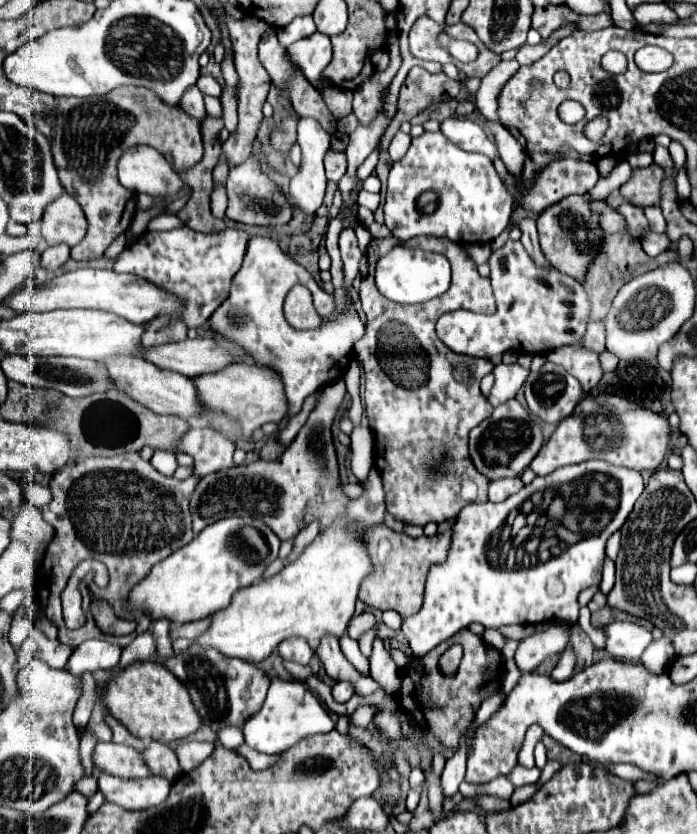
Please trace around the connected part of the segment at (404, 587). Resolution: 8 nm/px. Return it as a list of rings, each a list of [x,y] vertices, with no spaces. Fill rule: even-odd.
[[[381,525],[379,529],[371,529],[371,541],[367,541],[367,549],[371,553],[371,559],[375,561],[375,573],[363,581],[359,599],[373,607],[373,609],[393,609],[401,617],[409,617],[417,613],[423,605],[423,591],[425,591],[425,581],[429,567],[435,563],[443,563],[447,559],[447,553],[451,549],[451,539],[453,531],[445,529],[433,537],[417,537],[411,539],[407,535],[397,535],[389,527]]]

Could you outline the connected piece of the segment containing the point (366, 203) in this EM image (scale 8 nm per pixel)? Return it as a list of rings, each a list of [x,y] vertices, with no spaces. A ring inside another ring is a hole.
[[[359,191],[357,203],[363,205],[363,207],[367,207],[367,209],[371,209],[371,211],[375,211],[379,207],[379,195],[373,195],[369,191]]]

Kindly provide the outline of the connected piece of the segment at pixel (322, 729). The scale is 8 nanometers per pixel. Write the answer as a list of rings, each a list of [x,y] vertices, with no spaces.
[[[273,679],[263,707],[259,709],[259,713],[251,715],[245,721],[243,733],[245,733],[245,743],[251,749],[271,755],[271,753],[281,753],[283,749],[289,749],[291,745],[295,745],[295,741],[307,735],[327,733],[331,729],[335,729],[333,717],[325,707],[321,707],[319,699],[301,681]]]

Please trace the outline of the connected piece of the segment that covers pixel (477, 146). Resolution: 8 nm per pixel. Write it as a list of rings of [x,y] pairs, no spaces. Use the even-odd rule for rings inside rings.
[[[449,117],[441,123],[441,131],[443,135],[459,145],[465,151],[473,151],[473,153],[483,153],[492,161],[498,155],[497,147],[491,140],[481,125],[469,121],[469,119],[457,119],[457,117]]]

